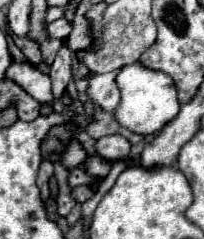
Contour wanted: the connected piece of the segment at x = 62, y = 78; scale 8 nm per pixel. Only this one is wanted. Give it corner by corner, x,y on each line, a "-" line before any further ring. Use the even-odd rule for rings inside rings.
67,43
62,45
54,64
50,66
50,80
52,80
52,94
54,94
54,112
64,112
64,104
60,102
62,100
62,94
64,94
64,88
66,84
70,82
72,78
72,53
68,48

